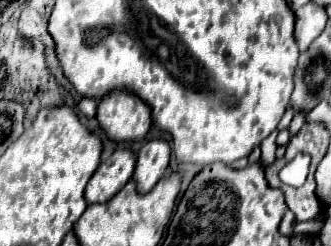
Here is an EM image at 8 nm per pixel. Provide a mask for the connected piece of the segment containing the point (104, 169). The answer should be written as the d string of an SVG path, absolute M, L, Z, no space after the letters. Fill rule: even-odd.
M117 148L109 160L101 162L97 172L91 176L87 188L85 188L85 202L107 202L113 198L133 176L135 168L135 156L129 150Z

